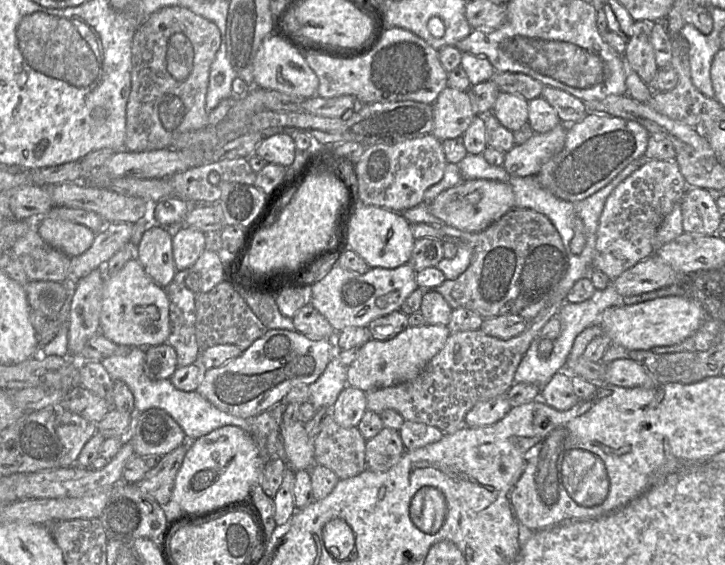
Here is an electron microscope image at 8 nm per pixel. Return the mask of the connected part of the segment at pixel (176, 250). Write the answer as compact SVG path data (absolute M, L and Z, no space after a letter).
M179 226L173 230L172 251L176 271L185 270L194 265L205 249L204 232L186 226Z

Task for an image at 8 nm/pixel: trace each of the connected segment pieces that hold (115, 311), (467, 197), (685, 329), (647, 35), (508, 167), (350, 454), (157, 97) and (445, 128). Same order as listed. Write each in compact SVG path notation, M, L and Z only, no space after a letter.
M134 257L120 271L105 276L99 320L100 333L118 345L146 348L167 342L170 334L169 299L165 288L155 283Z
M486 179L462 180L457 186L441 192L427 207L446 225L464 232L479 233L512 210L514 200L513 190L507 183Z
M667 296L633 305L619 305L606 309L596 323L603 334L609 337L611 344L630 350L650 350L657 346L670 346L682 342L695 333L706 318L702 305L695 299L683 296Z
M650 20L634 21L632 35L627 41L623 54L623 58L627 64L646 84L649 84L653 80L659 69L651 42L653 25L654 22Z
M560 123L549 132L534 133L525 143L515 144L505 154L502 166L511 176L537 175L542 165L563 149L567 126Z
M333 419L314 437L314 464L332 470L339 479L357 476L366 469L366 439L358 427L345 428Z
M166 6L145 20L132 40L126 150L169 149L180 134L208 125L206 93L210 67L220 42L220 31L213 22L184 7Z
M450 86L441 91L432 106L434 125L431 134L440 141L462 137L473 118L477 115L468 92Z

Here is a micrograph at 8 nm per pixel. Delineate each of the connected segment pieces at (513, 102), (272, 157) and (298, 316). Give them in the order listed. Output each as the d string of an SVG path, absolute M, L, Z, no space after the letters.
M500 92L491 111L508 130L519 130L528 122L528 100L523 97Z
M278 133L265 137L255 149L255 154L267 161L289 167L295 158L296 146L292 133Z
M310 303L305 304L292 318L294 331L311 339L334 339L335 330L329 321Z

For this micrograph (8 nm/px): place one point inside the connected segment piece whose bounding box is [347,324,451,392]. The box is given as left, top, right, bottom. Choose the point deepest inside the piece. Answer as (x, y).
(379, 364)

